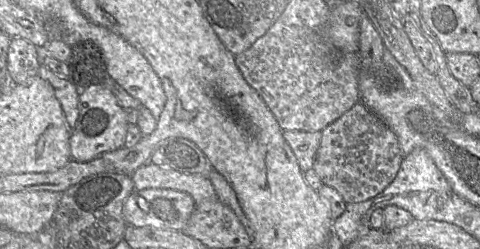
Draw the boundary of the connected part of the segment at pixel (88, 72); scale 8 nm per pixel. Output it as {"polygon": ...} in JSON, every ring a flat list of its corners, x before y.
{"polygon":[[82,39,72,46,70,79,79,89,104,83,108,76,105,59,100,47,92,40]]}

